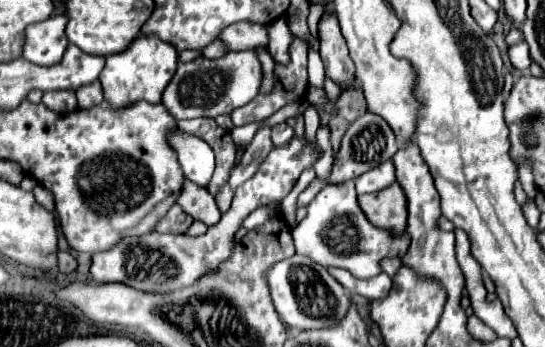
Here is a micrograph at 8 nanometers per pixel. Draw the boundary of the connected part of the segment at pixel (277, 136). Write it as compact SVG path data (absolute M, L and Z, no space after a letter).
M278 124L278 126L272 130L272 142L274 142L274 146L288 144L292 138L294 138L294 128L290 128L288 124Z

